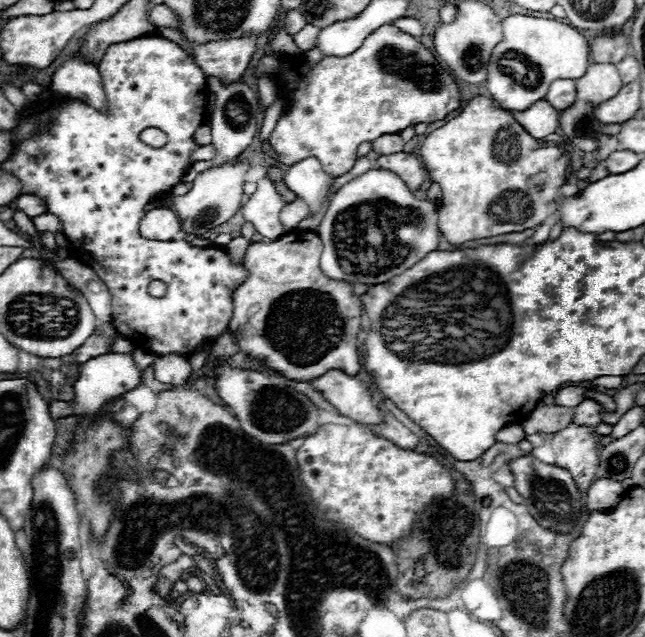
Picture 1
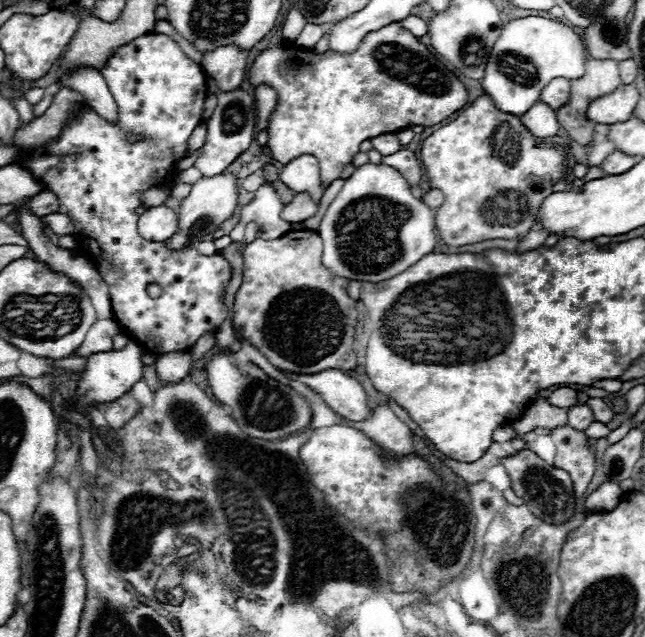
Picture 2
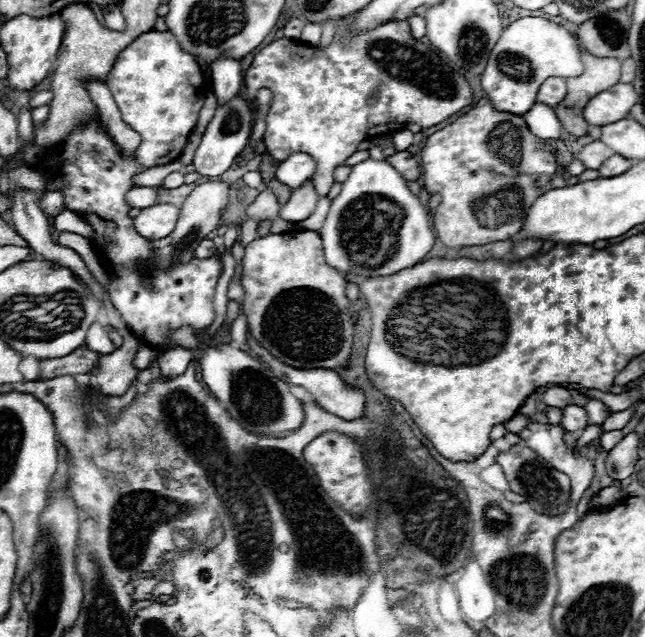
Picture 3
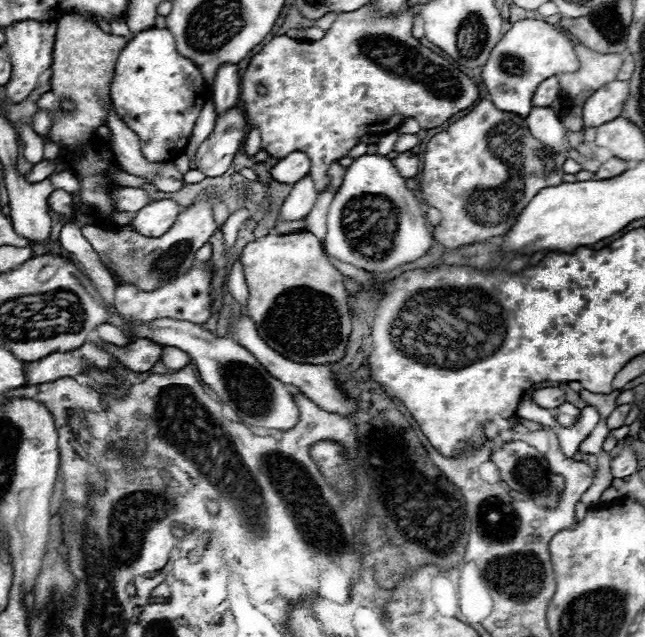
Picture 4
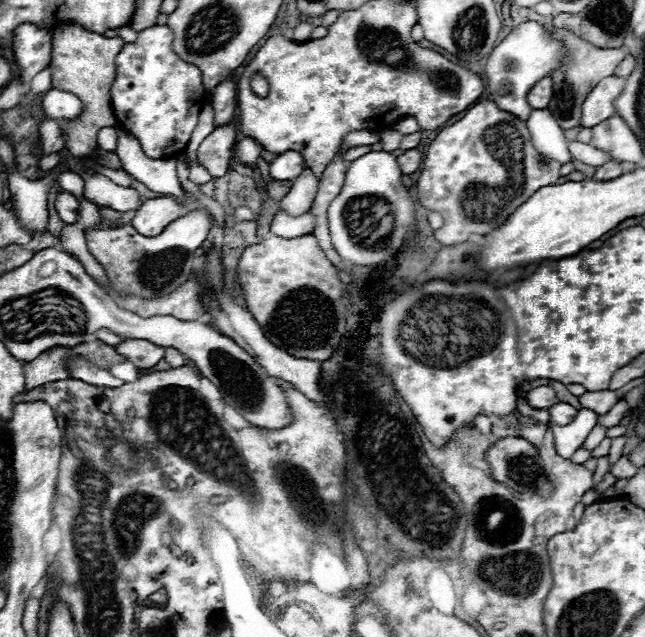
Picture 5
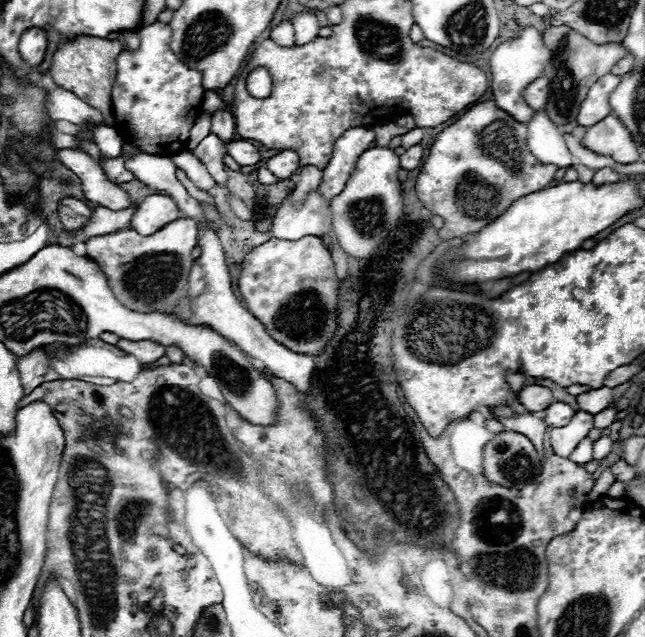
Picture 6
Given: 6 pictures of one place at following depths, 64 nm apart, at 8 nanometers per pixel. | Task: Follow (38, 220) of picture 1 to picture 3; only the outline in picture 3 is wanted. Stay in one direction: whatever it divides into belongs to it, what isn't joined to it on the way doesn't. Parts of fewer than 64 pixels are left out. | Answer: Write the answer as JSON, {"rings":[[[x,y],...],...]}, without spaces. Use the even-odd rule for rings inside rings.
{"rings":[[[68,210],[54,216],[54,228],[58,232],[76,232],[76,234],[88,238],[88,240],[96,240],[96,236],[92,234],[92,228],[84,220],[80,220],[80,216],[76,216],[76,214],[68,212]]]}

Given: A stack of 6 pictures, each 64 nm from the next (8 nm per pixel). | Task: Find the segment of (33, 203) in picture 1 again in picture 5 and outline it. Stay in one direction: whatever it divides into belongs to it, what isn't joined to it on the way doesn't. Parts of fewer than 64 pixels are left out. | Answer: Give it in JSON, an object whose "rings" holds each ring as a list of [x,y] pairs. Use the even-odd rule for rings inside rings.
{"rings":[[[58,192],[56,196],[56,210],[60,214],[60,218],[66,222],[66,224],[74,224],[76,222],[76,212],[78,212],[78,200],[68,194],[68,192]]]}

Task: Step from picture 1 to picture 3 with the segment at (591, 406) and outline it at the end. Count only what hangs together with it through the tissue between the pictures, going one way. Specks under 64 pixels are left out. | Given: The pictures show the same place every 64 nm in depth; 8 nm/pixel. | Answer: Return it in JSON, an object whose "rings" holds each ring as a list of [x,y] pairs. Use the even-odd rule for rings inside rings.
{"rings":[[[566,406],[564,410],[564,418],[562,418],[562,428],[568,432],[578,432],[584,430],[588,426],[588,414],[584,410],[584,406]]]}

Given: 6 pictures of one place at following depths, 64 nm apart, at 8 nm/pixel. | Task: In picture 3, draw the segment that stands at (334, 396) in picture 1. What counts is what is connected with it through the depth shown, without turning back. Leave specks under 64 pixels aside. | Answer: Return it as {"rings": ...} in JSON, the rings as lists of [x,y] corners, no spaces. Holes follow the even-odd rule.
{"rings":[[[248,334],[248,342],[250,342],[252,350],[254,350],[264,362],[270,364],[272,372],[274,372],[280,380],[290,382],[290,384],[298,384],[298,386],[306,388],[306,390],[316,398],[318,406],[322,406],[324,410],[328,410],[328,412],[332,412],[332,414],[336,414],[336,416],[340,416],[340,418],[344,418],[344,420],[362,418],[362,414],[364,414],[364,394],[362,394],[362,390],[356,388],[356,386],[352,386],[352,384],[348,384],[348,382],[344,382],[336,370],[330,370],[330,368],[324,368],[324,370],[296,370],[296,368],[292,368],[292,366],[284,366],[282,362],[276,362],[276,358],[272,358],[272,354],[268,354],[268,350],[264,350],[250,334]]]}

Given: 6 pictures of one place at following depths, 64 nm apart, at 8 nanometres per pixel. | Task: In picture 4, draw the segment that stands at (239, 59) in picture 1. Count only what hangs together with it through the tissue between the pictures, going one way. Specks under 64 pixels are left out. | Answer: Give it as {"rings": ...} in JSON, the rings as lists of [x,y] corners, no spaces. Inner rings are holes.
{"rings":[[[224,64],[218,68],[214,86],[212,86],[212,96],[216,104],[216,112],[222,114],[228,110],[228,106],[234,106],[240,96],[240,76],[238,76],[238,66],[236,64]]]}

